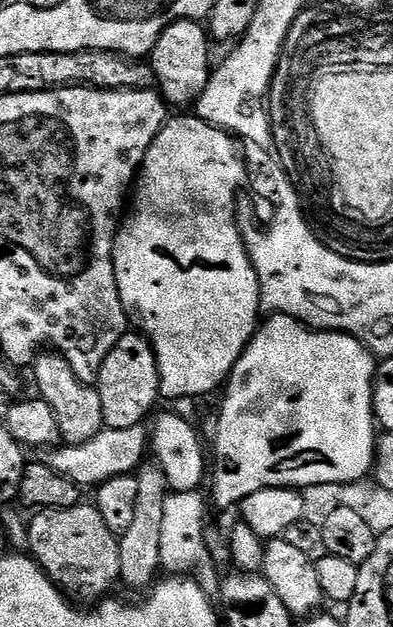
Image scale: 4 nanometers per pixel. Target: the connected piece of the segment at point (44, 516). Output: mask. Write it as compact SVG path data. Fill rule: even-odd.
M79 504L72 508L52 508L51 510L37 511L29 519L26 535L30 541L29 553L35 562L41 566L42 571L54 581L55 586L66 595L67 598L78 604L94 604L105 599L111 593L115 585L119 585L122 573L120 572L120 544L119 535L104 524L104 516L100 516L97 505Z

